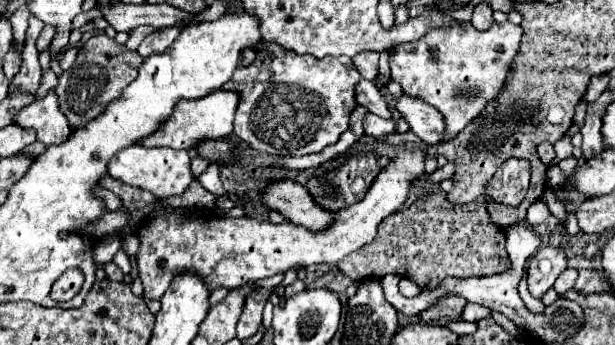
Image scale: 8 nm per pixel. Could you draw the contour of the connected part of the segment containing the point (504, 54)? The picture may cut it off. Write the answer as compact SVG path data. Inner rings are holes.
M510 21L492 23L486 31L474 29L472 23L432 29L422 39L402 43L394 49L390 57L392 81L398 81L406 95L436 107L444 115L448 127L444 139L452 139L500 93L508 71L512 71L514 57L520 51L520 37L522 27Z

